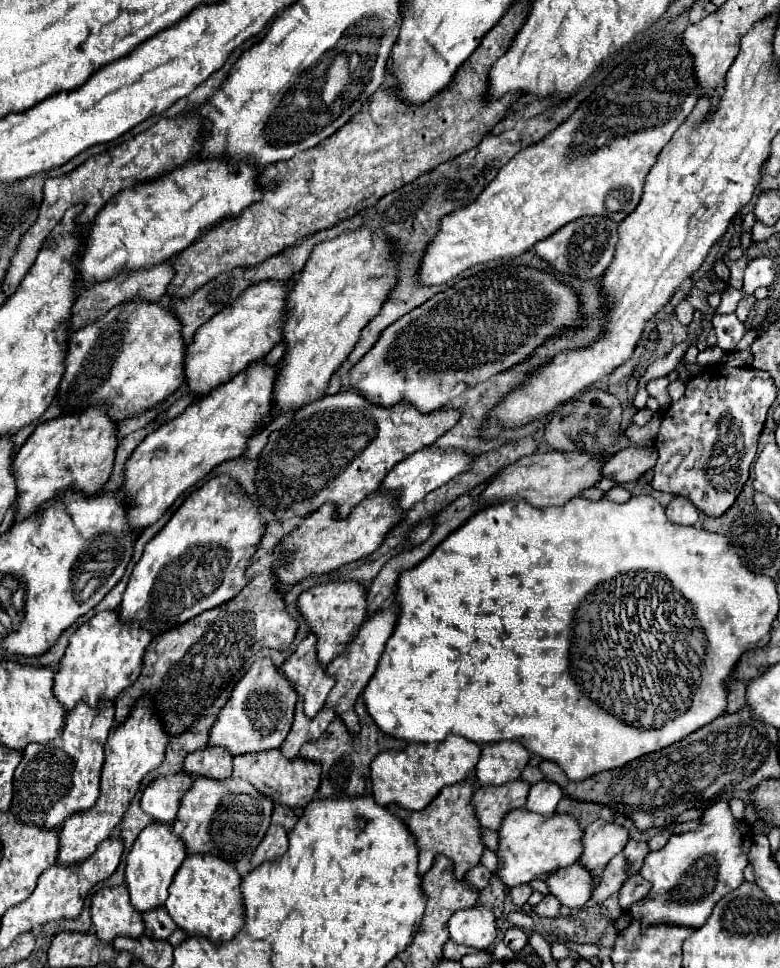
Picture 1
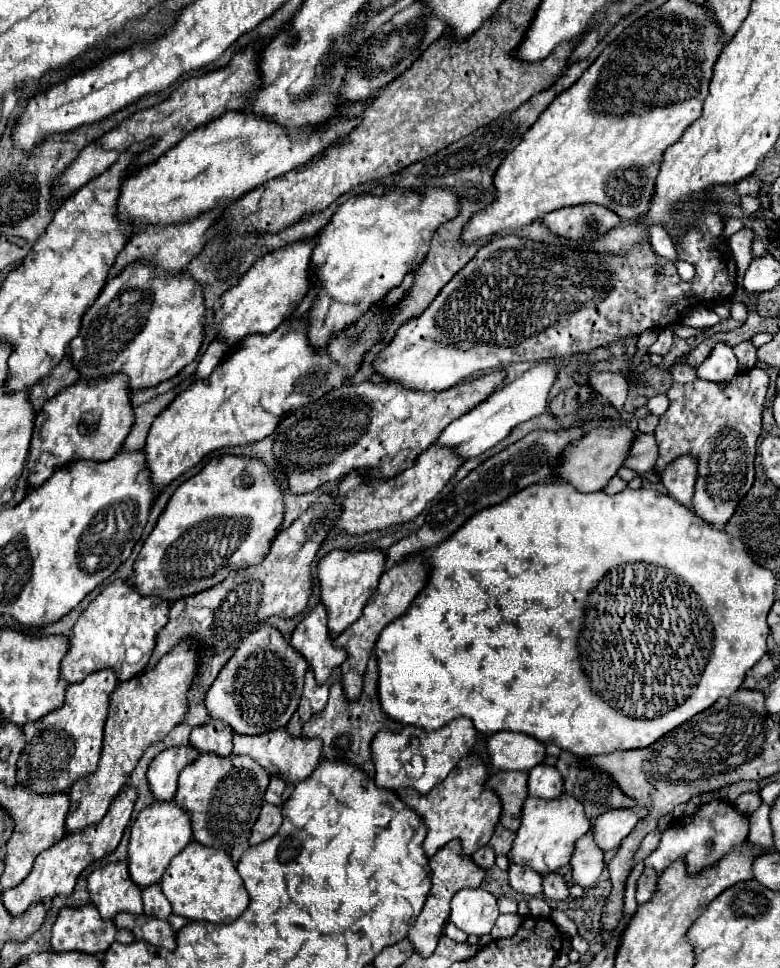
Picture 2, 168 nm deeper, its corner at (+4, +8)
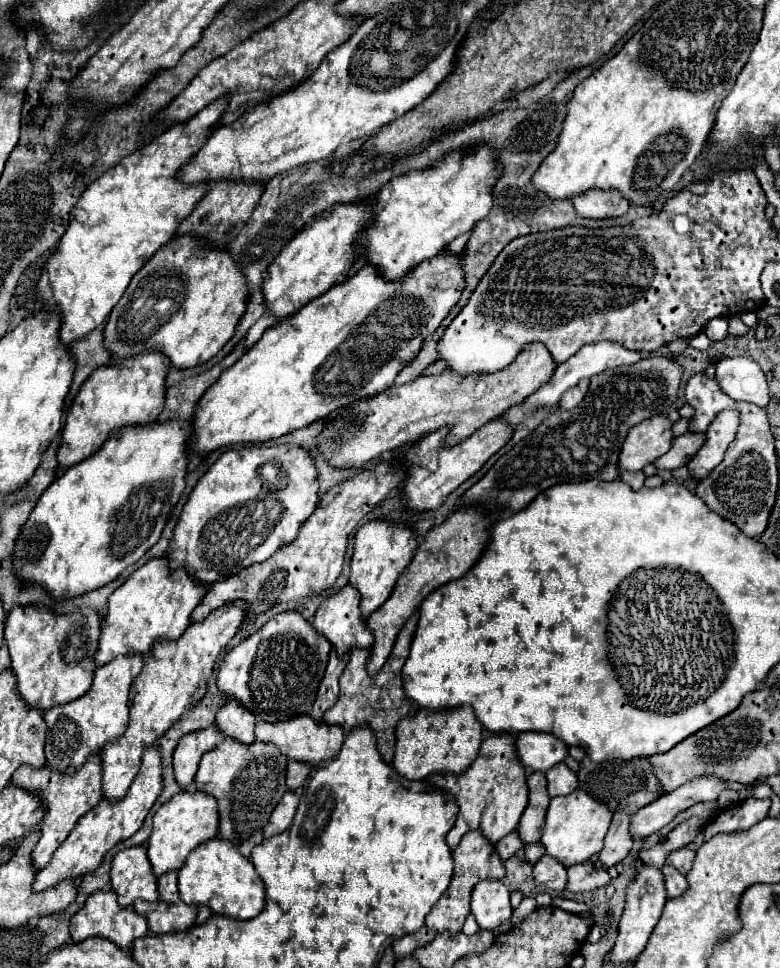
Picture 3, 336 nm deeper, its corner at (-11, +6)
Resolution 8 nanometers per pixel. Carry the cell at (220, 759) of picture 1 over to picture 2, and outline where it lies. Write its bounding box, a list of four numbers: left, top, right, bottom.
[190,720,232,756]

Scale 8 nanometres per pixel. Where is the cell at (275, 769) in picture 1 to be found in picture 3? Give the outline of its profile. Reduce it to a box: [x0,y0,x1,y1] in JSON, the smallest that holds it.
[255,718,345,766]

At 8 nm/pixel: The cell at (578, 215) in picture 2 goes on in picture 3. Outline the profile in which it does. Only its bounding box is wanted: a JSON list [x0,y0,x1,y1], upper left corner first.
[573,190,629,220]

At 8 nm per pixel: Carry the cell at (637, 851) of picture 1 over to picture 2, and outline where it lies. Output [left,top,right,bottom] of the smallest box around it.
[634,828,662,864]

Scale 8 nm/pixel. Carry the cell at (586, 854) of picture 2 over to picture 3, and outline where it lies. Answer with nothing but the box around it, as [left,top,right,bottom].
[599,814,633,868]

